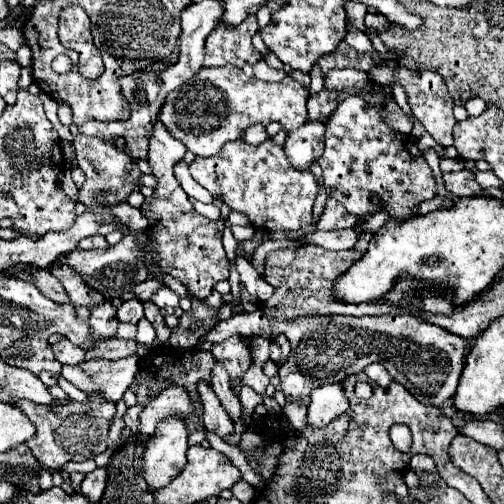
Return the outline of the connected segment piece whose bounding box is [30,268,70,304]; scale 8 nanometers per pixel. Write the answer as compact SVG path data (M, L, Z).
M32 268L32 278L34 278L34 286L50 300L58 302L58 304L70 304L68 300L68 294L64 292L62 284L58 282L58 278L48 272L48 270L40 270L40 268Z

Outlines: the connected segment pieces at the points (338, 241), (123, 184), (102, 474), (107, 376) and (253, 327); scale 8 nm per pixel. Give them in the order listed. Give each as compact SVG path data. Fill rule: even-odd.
M346 228L346 230L319 231L309 233L300 238L303 245L318 244L330 250L352 250L356 246L356 236L358 232L354 228Z
M78 134L74 138L74 152L76 152L76 166L80 166L86 174L86 181L79 189L78 200L82 204L86 204L88 210L94 210L98 204L102 204L104 208L110 210L110 206L124 202L132 190L140 188L138 178L142 174L136 168L136 162L132 158L128 158L128 154L124 152L122 140L116 140L112 144L104 144L102 140L96 140L92 136ZM98 190L108 190L108 194L102 198L92 198L92 194L96 194Z
M96 468L94 472L90 472L86 476L86 480L80 484L78 492L84 492L84 496L88 496L92 502L98 502L104 496L106 484L108 484L106 468Z
M140 356L122 360L88 360L76 366L62 366L62 378L72 382L86 394L118 402L140 370Z
M256 310L252 314L242 312L230 320L222 320L216 332L208 336L208 342L222 342L234 334L269 339L284 334L288 338L292 350L280 366L278 376L286 402L300 402L304 406L310 404L312 388L340 382L350 374L362 372L364 366L372 362L384 364L390 376L406 386L422 404L442 406L444 400L454 396L470 348L464 338L444 332L416 316L300 316L292 322L276 322L268 320L262 310Z

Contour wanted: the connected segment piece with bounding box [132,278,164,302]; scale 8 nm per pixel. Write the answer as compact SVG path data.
M148 278L148 280L144 280L144 282L140 282L140 284L136 284L134 286L134 298L136 300L140 300L140 302L146 302L146 300L150 300L152 298L152 294L158 290L158 288L162 288L164 284L160 282L160 280L154 280L154 278Z

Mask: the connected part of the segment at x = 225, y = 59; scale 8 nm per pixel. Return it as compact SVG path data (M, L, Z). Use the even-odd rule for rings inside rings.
M248 14L246 20L236 28L228 28L224 22L218 22L212 34L206 38L204 66L254 66L258 60L262 60L262 54L250 42L256 30L256 14Z

